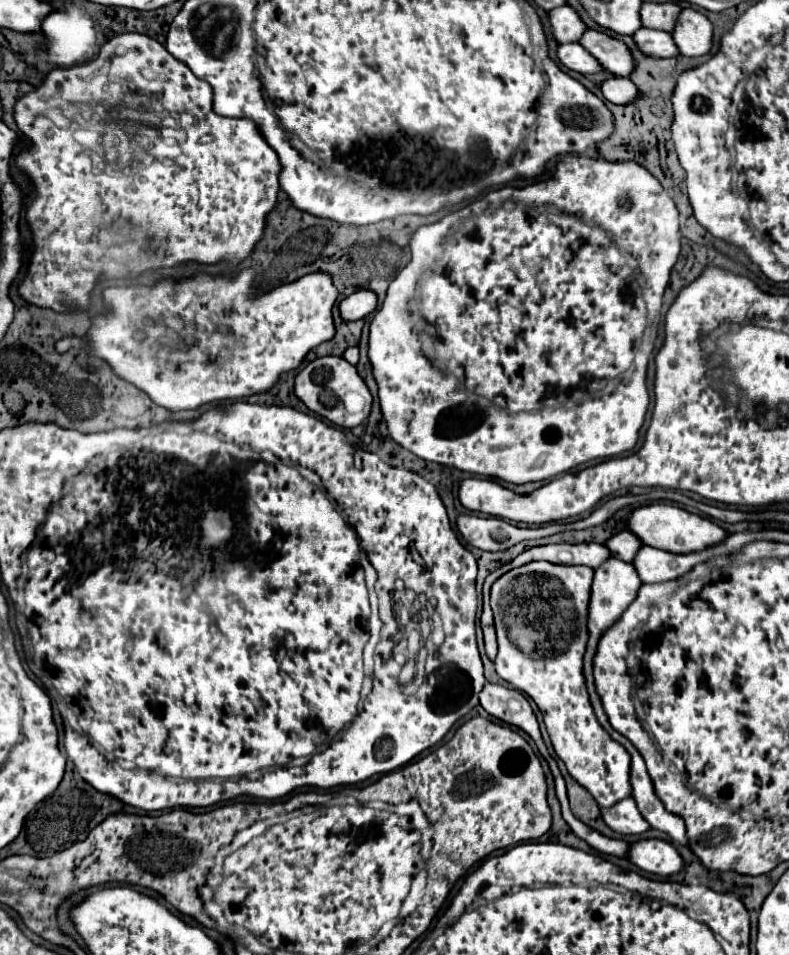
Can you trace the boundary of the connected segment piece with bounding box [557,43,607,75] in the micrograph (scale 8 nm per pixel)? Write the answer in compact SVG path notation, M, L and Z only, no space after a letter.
M567 43L567 45L561 45L559 51L559 61L569 67L571 71L577 71L577 73L583 73L583 75L593 75L593 73L607 73L605 67L599 65L597 59L591 57L591 53L585 53L585 49L581 49L579 43Z

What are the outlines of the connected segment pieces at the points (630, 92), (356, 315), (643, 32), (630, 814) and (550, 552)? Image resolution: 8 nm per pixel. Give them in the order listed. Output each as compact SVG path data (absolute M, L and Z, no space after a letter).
M609 77L601 83L601 91L607 101L627 105L637 99L637 85L629 81L629 77Z
M359 289L339 303L339 309L345 321L363 319L369 313L373 313L375 307L377 307L377 295L369 289Z
M639 29L633 39L637 41L639 49L645 55L653 57L677 57L677 47L673 35L667 31L653 31L653 29Z
M631 797L619 801L613 809L603 809L601 815L613 831L623 835L641 835L651 829L651 825L641 817L637 803L633 803Z
M559 543L559 545L539 545L523 551L513 559L513 567L531 563L531 561L551 561L551 563L565 563L565 565L589 565L597 569L605 559L609 559L611 553L605 549L605 545L599 543Z

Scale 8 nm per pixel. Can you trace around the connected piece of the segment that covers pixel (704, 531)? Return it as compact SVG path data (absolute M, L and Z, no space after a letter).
M647 505L639 507L629 515L629 531L633 531L645 545L651 545L655 549L673 551L673 553L693 553L707 549L709 545L715 545L715 541L721 541L727 531L723 531L719 525L715 525L711 519L689 513L685 509L673 507L673 505Z

